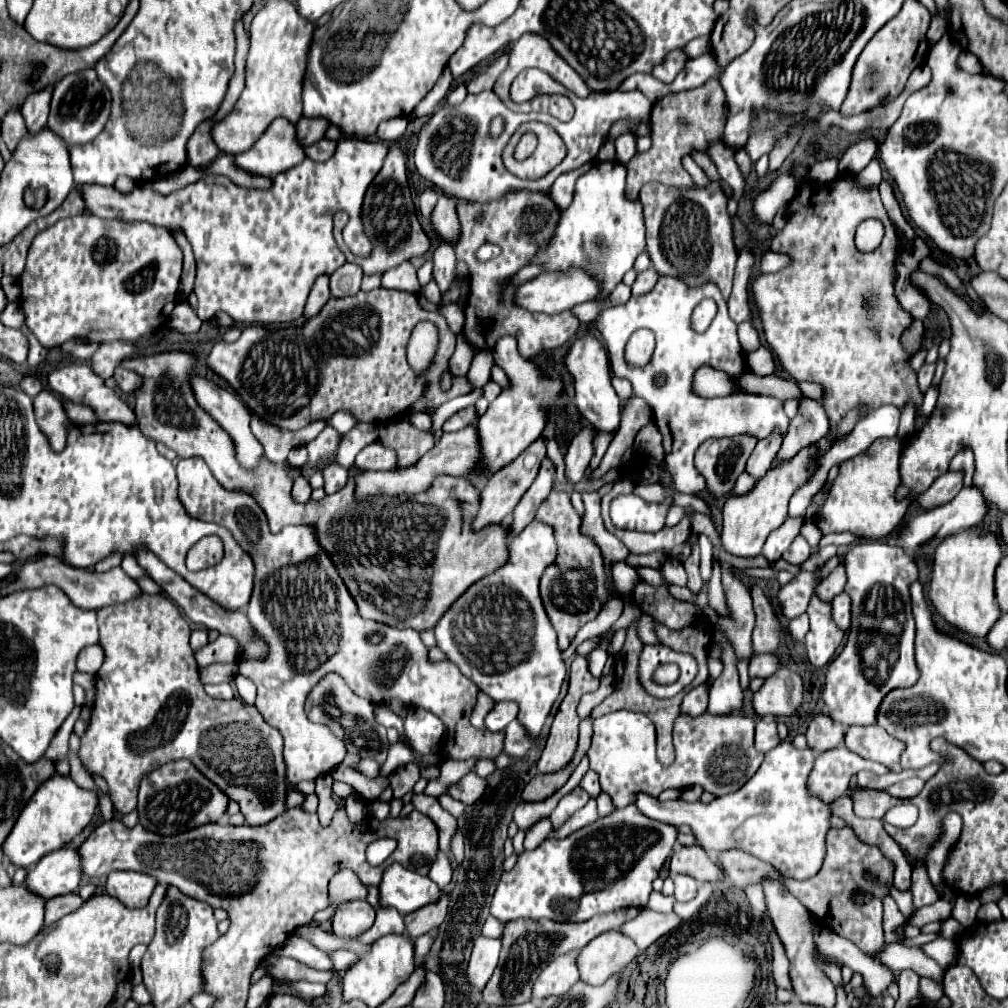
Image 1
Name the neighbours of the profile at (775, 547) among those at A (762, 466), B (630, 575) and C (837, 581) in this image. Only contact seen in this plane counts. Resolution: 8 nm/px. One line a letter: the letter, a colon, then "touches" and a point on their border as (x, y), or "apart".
A: apart
B: apart
C: apart

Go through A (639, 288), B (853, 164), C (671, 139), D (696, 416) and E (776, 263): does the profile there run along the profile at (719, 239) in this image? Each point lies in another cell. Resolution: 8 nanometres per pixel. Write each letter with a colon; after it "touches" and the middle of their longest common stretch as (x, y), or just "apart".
A: touches (655, 270)
B: apart
C: touches (676, 187)
D: touches (696, 286)
E: apart

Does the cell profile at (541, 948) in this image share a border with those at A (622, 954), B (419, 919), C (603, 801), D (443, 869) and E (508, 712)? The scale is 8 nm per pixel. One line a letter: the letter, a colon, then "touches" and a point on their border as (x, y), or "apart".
A: touches (596, 937)
B: apart
C: apart
D: apart
E: apart

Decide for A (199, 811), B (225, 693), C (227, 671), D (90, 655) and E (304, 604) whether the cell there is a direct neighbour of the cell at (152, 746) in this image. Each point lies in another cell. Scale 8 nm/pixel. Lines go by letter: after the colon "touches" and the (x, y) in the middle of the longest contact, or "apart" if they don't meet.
A: touches (194, 765)
B: touches (215, 697)
C: touches (199, 676)
D: touches (104, 657)
E: touches (282, 739)

